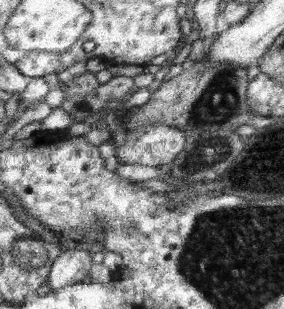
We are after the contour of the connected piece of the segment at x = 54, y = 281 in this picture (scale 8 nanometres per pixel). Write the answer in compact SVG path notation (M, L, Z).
M65 250L52 265L47 284L58 290L71 284L82 284L92 270L92 253L84 250Z

